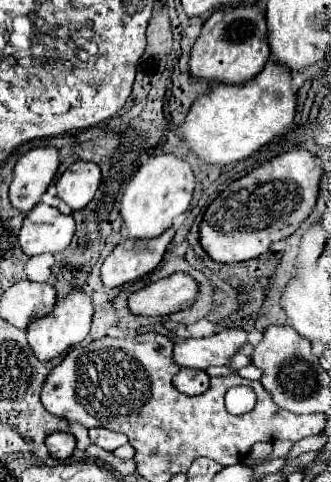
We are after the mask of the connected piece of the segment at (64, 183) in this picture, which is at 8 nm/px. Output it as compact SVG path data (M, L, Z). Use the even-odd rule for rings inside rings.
M77 161L57 179L57 197L73 211L83 209L95 197L99 185L101 185L99 165L91 161Z

